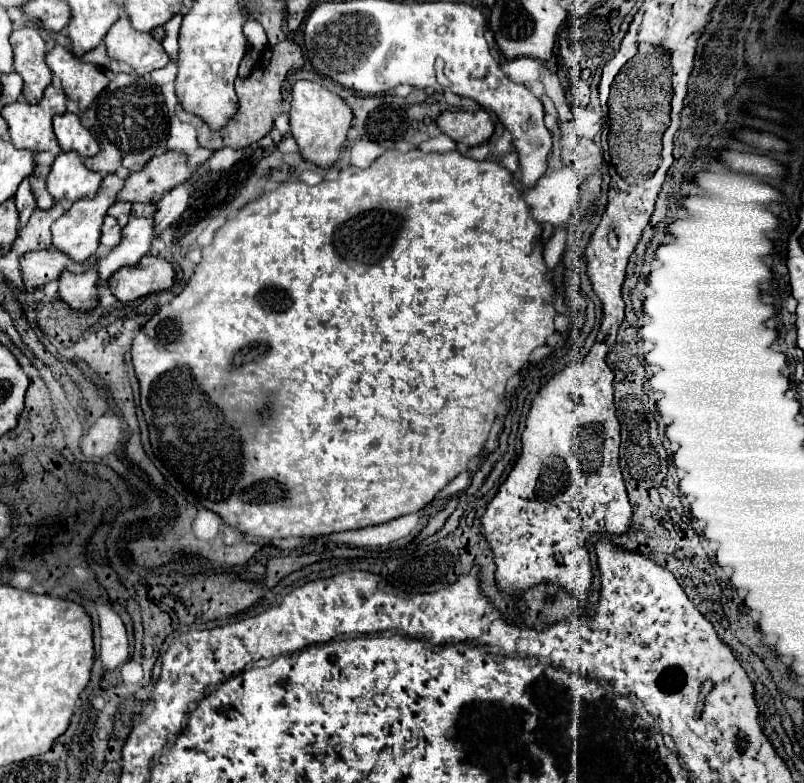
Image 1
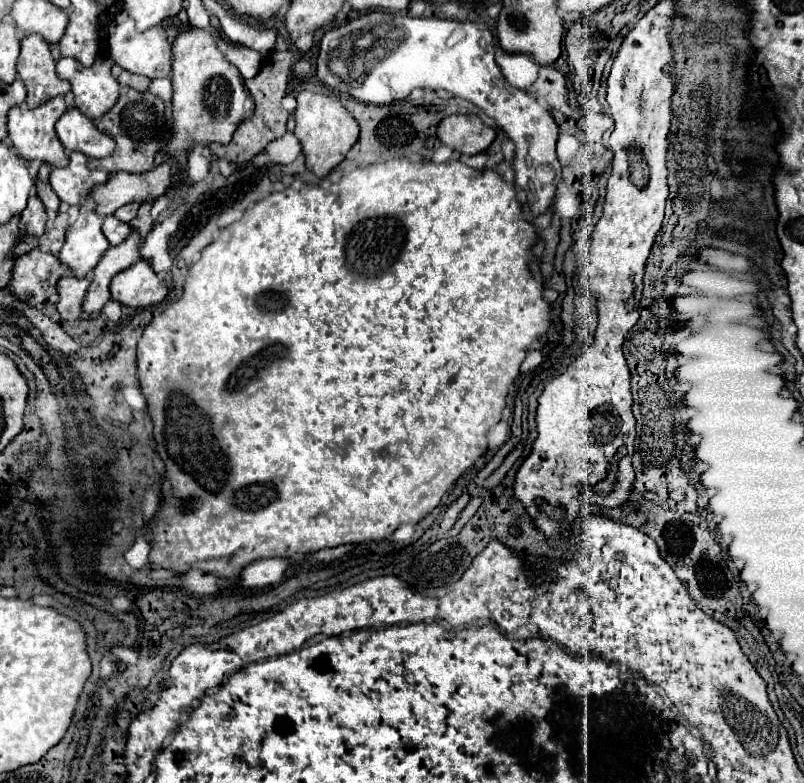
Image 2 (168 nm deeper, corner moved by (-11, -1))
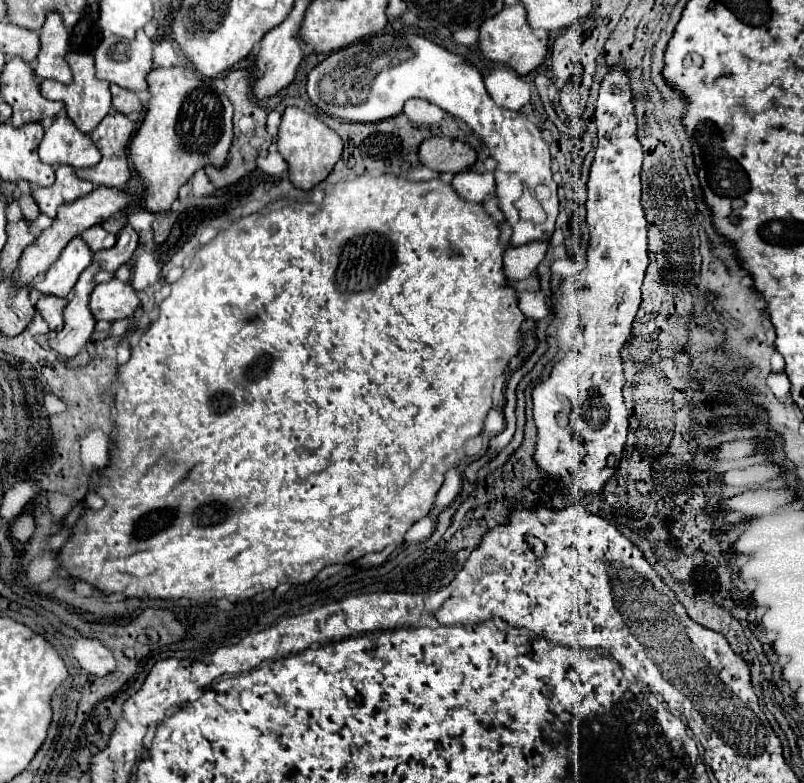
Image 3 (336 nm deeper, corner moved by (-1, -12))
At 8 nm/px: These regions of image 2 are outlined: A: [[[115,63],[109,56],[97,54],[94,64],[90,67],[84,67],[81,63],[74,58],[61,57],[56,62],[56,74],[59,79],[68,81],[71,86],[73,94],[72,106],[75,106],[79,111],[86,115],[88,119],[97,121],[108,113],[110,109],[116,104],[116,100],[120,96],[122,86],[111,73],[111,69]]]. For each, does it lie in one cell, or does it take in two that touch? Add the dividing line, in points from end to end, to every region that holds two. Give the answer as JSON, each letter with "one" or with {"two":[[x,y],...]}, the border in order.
{"A":"one"}

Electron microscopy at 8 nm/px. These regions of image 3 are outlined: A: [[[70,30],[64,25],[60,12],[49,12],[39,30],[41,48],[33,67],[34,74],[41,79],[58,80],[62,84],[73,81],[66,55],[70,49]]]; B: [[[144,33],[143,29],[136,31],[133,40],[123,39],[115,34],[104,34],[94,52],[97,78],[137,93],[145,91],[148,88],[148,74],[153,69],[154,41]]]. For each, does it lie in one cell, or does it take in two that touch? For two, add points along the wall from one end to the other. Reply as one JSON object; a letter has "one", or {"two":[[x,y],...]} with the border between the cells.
{"A":"one","B":"one"}

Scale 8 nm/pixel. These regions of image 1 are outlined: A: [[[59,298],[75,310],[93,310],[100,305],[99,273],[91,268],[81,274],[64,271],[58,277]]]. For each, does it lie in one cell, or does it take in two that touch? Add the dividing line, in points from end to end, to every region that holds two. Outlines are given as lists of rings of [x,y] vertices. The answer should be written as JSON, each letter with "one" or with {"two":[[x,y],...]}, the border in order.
{"A":"one"}

